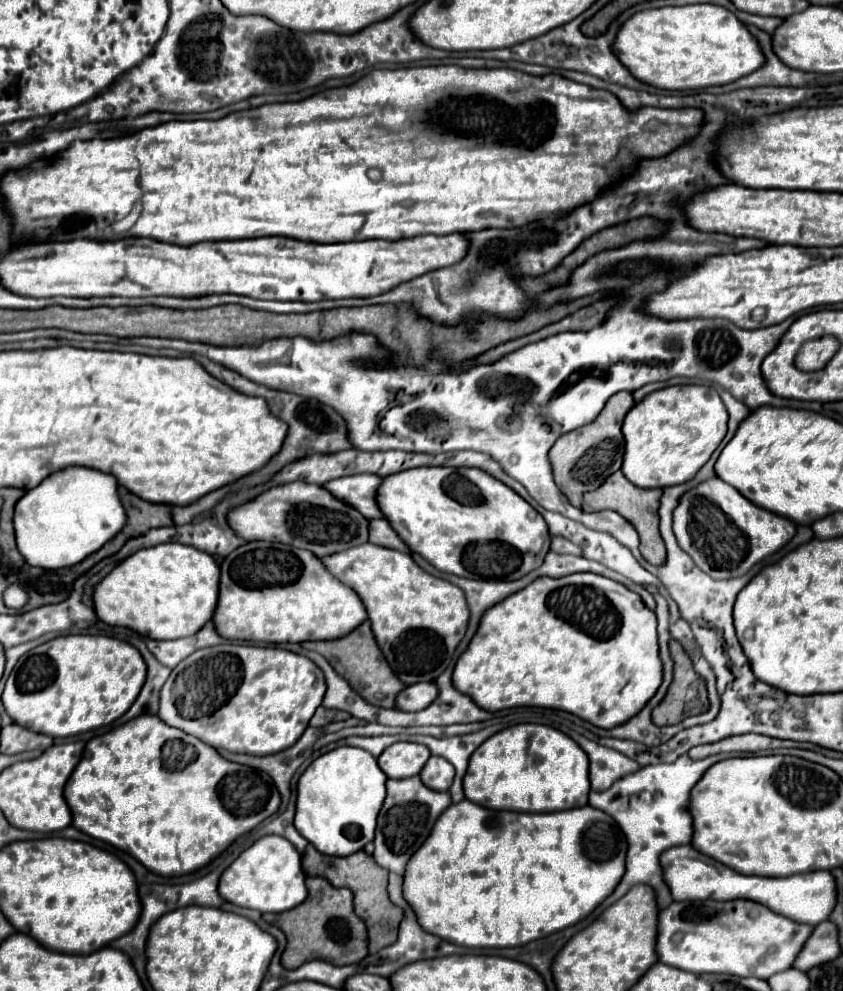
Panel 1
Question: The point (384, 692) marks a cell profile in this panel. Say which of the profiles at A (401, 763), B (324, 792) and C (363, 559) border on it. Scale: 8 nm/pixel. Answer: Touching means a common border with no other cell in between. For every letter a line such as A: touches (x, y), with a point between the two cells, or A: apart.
A: apart
B: apart
C: touches (383, 655)

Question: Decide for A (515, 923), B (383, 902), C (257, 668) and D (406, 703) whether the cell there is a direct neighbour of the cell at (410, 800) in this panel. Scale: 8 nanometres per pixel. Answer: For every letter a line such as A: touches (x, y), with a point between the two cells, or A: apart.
A: touches (426, 838)
B: touches (378, 864)
C: apart
D: apart

